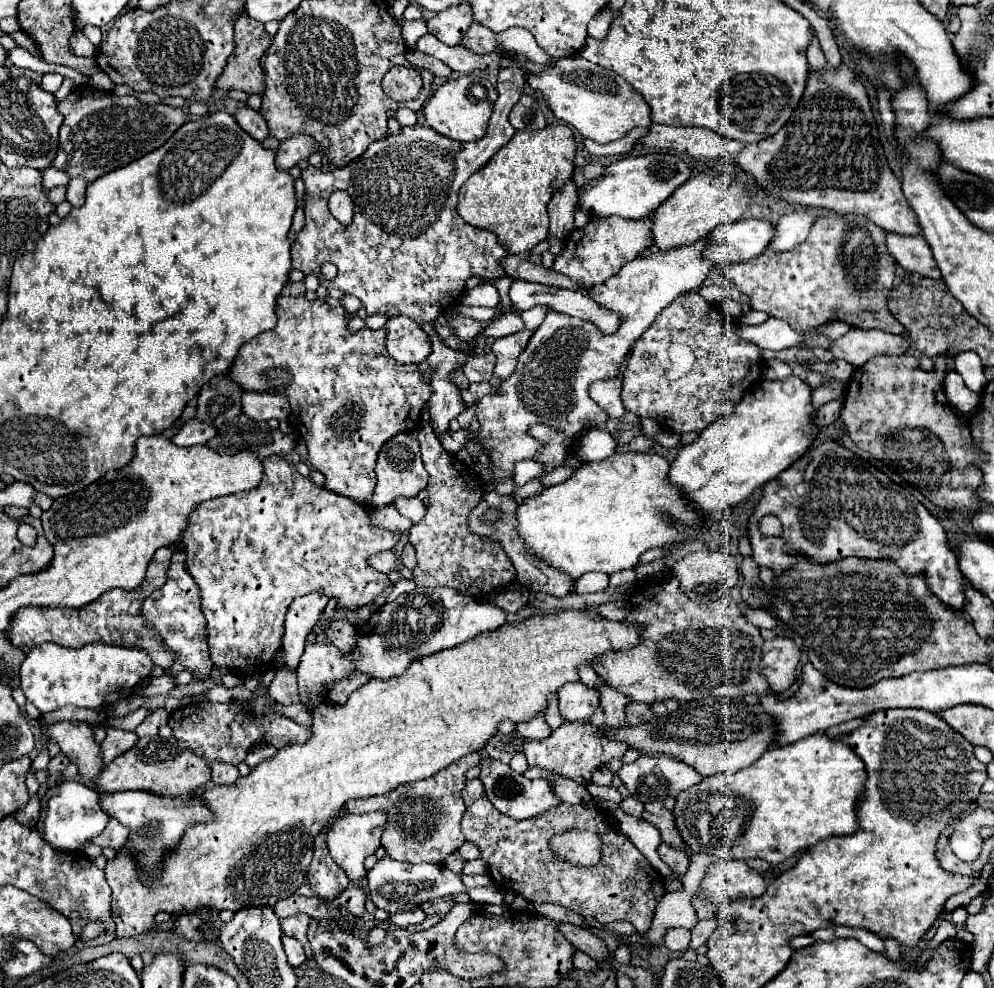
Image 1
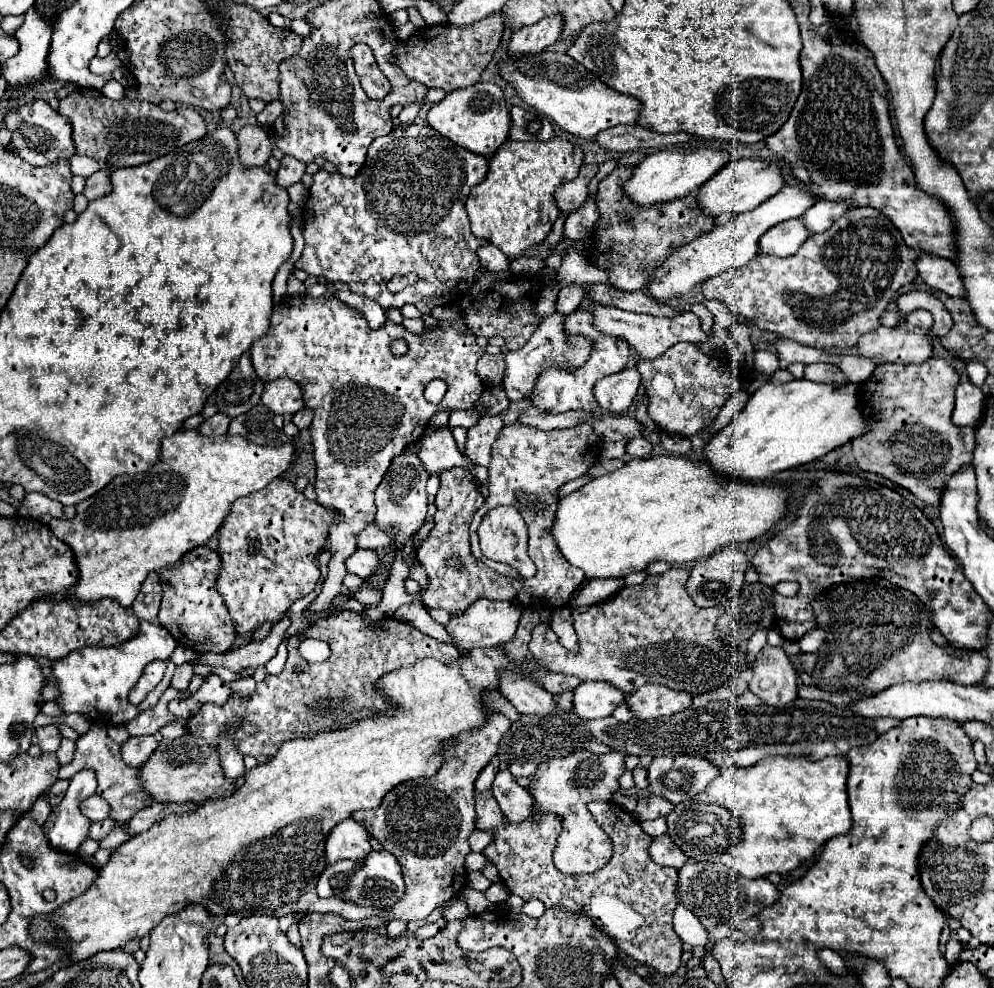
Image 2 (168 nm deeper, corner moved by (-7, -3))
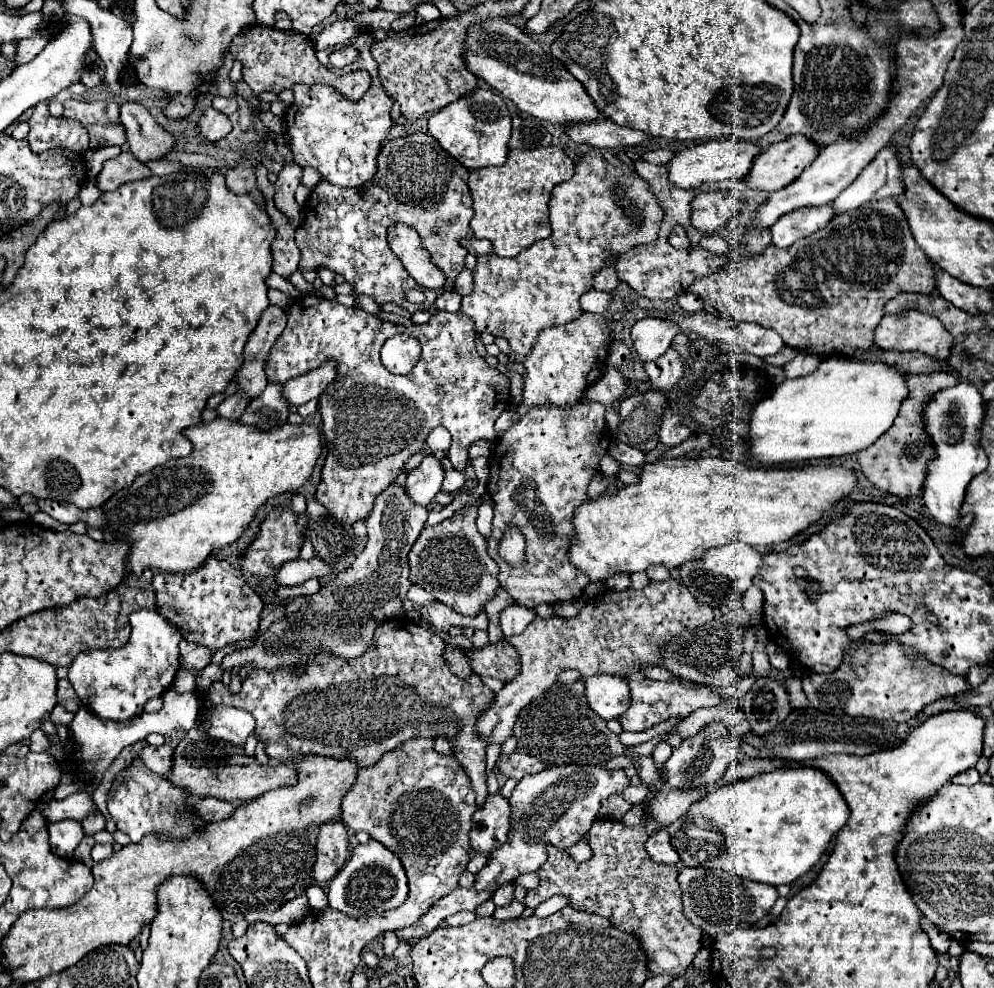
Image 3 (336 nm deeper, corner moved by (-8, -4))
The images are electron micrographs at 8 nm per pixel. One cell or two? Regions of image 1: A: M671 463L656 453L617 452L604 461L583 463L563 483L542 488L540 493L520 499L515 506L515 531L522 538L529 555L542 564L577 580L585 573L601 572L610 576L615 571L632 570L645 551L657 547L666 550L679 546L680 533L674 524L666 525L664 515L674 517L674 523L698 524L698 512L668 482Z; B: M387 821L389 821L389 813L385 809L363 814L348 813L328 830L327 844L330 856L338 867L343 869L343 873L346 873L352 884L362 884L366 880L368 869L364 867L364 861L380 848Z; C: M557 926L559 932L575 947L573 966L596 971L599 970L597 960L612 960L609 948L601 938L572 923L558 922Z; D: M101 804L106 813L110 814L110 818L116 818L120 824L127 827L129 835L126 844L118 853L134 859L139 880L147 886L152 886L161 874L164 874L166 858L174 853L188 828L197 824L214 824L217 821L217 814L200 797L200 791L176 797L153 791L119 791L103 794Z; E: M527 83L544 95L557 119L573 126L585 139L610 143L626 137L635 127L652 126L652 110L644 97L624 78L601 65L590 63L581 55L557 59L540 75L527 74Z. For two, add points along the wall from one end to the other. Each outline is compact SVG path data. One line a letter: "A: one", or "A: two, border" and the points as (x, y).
A: one
B: one
C: two, border (575, 949), (579, 948), (587, 952), (596, 960)
D: one
E: one

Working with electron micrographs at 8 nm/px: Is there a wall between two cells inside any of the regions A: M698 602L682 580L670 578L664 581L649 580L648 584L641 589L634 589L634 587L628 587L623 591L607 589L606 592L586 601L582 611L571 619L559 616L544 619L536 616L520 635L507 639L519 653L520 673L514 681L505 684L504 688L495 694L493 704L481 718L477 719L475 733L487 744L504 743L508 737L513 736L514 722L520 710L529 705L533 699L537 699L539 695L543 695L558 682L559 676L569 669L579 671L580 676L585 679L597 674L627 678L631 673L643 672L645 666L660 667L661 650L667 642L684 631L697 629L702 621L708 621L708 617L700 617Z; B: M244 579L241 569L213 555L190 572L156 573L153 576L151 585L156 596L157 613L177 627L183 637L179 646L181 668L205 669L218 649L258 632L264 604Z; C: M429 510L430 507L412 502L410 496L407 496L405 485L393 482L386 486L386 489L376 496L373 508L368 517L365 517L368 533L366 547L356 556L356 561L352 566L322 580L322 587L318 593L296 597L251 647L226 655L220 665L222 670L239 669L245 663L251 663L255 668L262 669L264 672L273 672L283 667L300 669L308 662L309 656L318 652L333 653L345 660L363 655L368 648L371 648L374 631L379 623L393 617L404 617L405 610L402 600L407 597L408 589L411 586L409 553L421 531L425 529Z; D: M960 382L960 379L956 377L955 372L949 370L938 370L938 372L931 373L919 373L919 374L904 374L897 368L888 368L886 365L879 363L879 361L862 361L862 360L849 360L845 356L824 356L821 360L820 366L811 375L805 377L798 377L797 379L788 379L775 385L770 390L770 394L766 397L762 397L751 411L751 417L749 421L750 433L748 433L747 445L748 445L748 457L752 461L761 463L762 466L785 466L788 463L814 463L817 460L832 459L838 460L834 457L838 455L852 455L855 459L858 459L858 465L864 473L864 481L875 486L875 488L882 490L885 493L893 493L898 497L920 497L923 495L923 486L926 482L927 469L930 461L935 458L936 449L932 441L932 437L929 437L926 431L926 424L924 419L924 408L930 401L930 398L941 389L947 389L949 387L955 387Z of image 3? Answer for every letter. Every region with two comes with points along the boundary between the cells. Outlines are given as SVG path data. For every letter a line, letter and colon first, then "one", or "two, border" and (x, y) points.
A: one
B: two, border (183, 640), (206, 646), (213, 653)
C: one
D: two, border (907, 374), (904, 381), (908, 392), (900, 403), (893, 422), (875, 441), (855, 456)

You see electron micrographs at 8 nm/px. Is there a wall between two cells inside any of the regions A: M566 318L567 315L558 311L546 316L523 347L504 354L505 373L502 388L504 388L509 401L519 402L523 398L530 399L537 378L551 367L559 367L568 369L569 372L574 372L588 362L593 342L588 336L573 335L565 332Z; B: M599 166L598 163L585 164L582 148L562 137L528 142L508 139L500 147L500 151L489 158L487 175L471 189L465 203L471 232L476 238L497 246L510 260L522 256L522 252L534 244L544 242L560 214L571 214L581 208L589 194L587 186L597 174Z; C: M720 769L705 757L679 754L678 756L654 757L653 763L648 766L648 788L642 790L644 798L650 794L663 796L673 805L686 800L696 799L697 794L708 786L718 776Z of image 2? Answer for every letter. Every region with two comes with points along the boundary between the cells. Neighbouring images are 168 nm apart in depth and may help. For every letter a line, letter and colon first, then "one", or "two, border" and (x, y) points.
A: one
B: two, border (583, 162), (577, 175), (573, 179), (561, 183), (552, 193), (554, 205), (560, 213)
C: one

